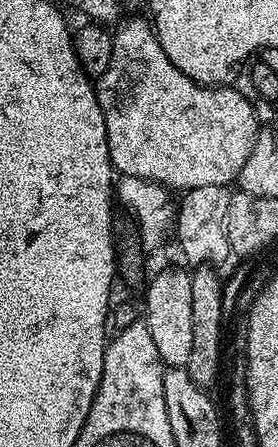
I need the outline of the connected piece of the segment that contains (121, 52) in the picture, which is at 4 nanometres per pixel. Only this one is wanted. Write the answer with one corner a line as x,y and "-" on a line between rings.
148,19
129,20
121,29
113,32
113,50
111,52
111,66
101,76
96,77
95,87
97,89
97,101
103,110
103,118
107,126
107,146
109,147
109,157
113,163
114,169
121,176
134,176
150,180
153,184
162,184
164,188
170,190
188,190
199,186
225,186
232,185
236,181
237,175
243,170
243,164
251,154
253,144
257,140
259,125
257,115
253,109
254,101
248,100
243,93
237,89
237,86
206,86
197,84
183,70
179,70
167,58
163,46
159,42
157,33
153,31
152,23

